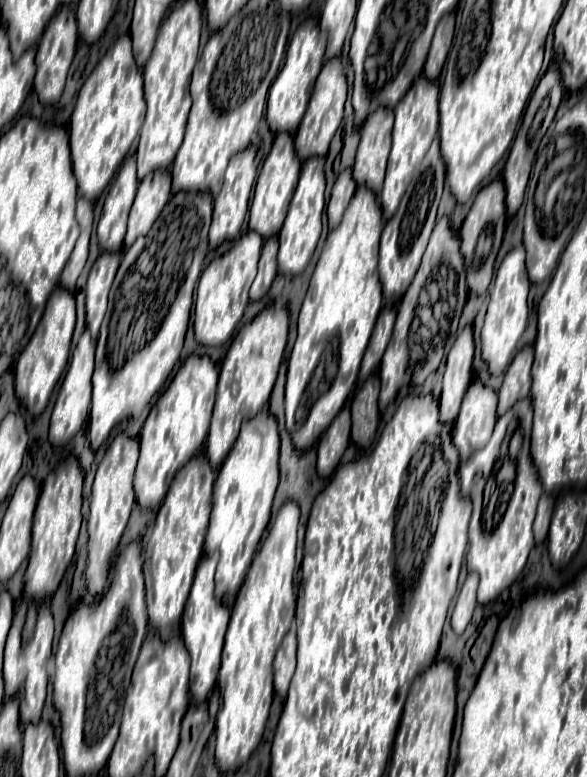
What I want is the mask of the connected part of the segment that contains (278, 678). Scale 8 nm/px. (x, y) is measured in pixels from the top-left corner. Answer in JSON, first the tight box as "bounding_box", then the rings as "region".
{"bounding_box":[275,626,297,698],"region":[[[295,626],[291,632],[287,632],[277,656],[275,656],[275,692],[285,698],[289,690],[291,676],[295,672],[295,650],[297,650],[297,640],[295,640]]]}

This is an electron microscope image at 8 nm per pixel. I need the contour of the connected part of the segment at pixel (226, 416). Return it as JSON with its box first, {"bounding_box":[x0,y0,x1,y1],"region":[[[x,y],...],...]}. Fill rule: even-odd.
{"bounding_box":[207,306,289,468],"region":[[[269,306],[265,308],[251,324],[243,326],[243,330],[233,340],[227,358],[221,366],[221,376],[217,384],[217,400],[211,420],[211,430],[207,438],[207,462],[211,468],[219,468],[223,464],[223,458],[227,458],[227,450],[235,444],[235,438],[239,436],[241,424],[247,418],[253,418],[263,410],[269,402],[273,384],[277,380],[279,364],[283,360],[283,352],[287,346],[287,334],[289,334],[289,316],[285,306]]]}

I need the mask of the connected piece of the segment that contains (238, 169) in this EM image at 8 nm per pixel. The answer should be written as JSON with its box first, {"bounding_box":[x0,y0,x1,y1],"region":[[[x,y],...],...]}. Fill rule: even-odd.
{"bounding_box":[209,148,257,250],"region":[[[247,148],[239,154],[235,154],[229,162],[229,168],[225,172],[225,182],[223,188],[219,192],[219,196],[215,198],[215,206],[213,206],[213,222],[211,222],[211,230],[209,230],[209,246],[211,250],[219,248],[223,242],[231,242],[239,236],[247,208],[249,208],[249,196],[255,184],[255,174],[257,174],[257,162],[255,162],[255,148]]]}

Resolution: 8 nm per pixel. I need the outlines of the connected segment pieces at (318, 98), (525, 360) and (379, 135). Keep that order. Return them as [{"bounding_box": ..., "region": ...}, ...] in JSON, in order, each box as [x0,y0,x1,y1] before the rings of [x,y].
[{"bounding_box":[295,58,347,160],"region":[[[333,58],[333,60],[323,64],[323,70],[317,78],[307,114],[305,114],[301,126],[295,134],[295,152],[301,160],[309,160],[309,158],[315,158],[315,156],[327,156],[329,144],[331,144],[331,140],[333,140],[333,136],[335,136],[335,132],[337,132],[337,128],[343,120],[345,100],[347,100],[347,78],[343,74],[339,58]]]},{"bounding_box":[497,346,533,416],"region":[[[527,346],[515,356],[515,360],[511,362],[511,366],[505,372],[505,380],[499,392],[499,408],[497,408],[499,416],[511,410],[519,398],[529,396],[531,364],[533,364],[533,348]]]},{"bounding_box":[353,110,393,194],"region":[[[377,110],[367,118],[361,130],[353,178],[357,184],[369,188],[375,194],[383,190],[387,156],[391,150],[391,126],[393,110]]]}]

